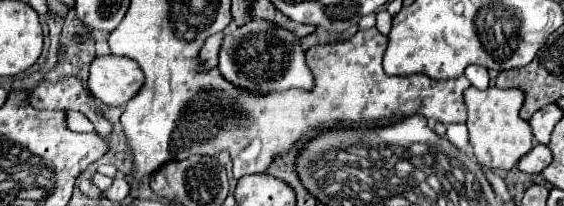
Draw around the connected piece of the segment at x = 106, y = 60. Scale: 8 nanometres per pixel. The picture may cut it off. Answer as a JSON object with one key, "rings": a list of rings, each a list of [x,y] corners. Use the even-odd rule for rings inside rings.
{"rings":[[[106,54],[90,62],[88,90],[108,106],[124,106],[142,84],[142,70],[126,56]]]}

